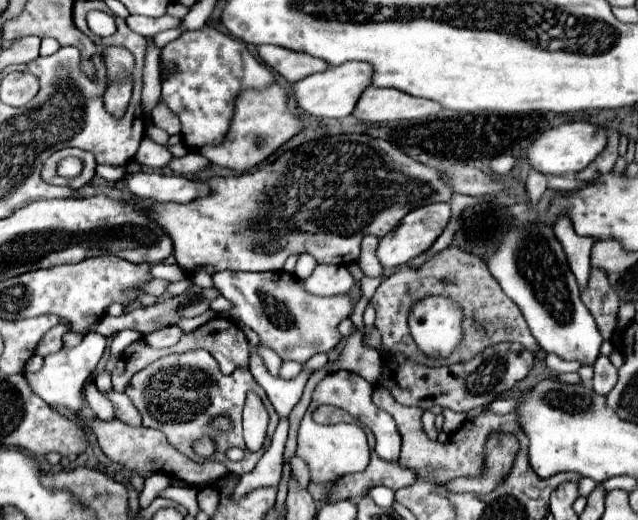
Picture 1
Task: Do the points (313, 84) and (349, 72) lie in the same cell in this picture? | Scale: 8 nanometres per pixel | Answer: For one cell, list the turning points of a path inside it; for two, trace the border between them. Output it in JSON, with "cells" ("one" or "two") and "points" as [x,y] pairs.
{"cells":"one","points":[[351,76]]}

